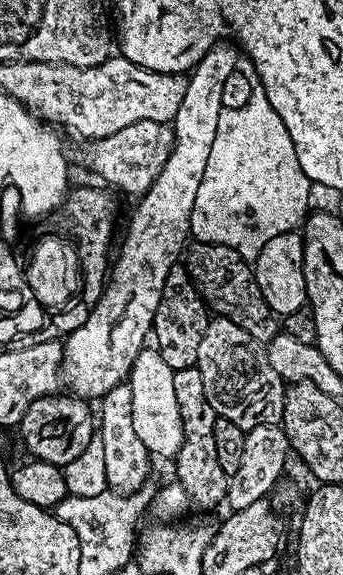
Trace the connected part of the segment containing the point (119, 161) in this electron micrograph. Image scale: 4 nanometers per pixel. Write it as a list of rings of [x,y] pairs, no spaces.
[[[133,122],[133,126],[125,126],[125,130],[117,130],[117,134],[90,141],[83,160],[104,180],[100,180],[104,185],[120,188],[132,198],[138,198],[147,193],[157,174],[161,174],[161,166],[165,166],[165,158],[169,158],[173,150],[174,137],[175,130],[171,124]]]

